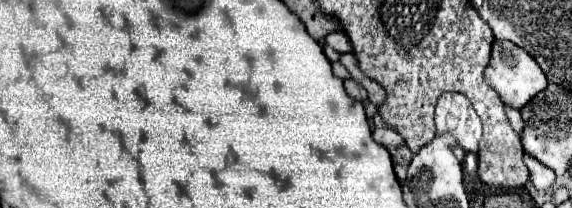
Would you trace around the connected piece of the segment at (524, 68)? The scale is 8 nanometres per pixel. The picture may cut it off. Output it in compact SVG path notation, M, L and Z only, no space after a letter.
M494 40L492 58L484 70L484 82L498 92L500 100L506 106L514 106L516 110L520 110L530 98L534 98L538 92L542 92L548 86L548 80L540 70L540 66L534 62L534 58L508 40Z

